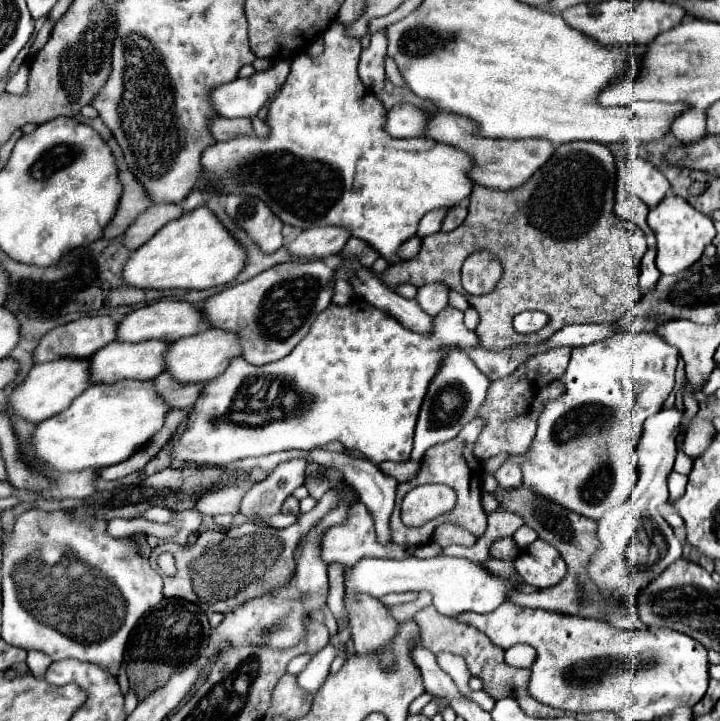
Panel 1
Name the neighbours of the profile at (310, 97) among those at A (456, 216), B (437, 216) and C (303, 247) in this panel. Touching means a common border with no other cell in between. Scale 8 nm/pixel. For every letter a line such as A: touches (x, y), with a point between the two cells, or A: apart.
A: touches (455, 205)
B: touches (425, 214)
C: touches (326, 226)

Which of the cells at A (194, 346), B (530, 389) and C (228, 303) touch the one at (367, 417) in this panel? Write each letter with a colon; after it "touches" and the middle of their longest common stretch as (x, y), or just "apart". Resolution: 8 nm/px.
A: touches (223, 371)
B: touches (529, 358)
C: touches (293, 347)

